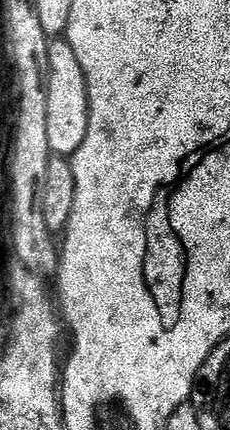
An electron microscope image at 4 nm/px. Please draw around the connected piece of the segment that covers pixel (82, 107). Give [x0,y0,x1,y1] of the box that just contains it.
[45,36,89,159]

